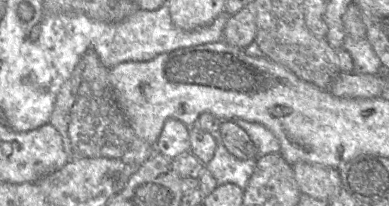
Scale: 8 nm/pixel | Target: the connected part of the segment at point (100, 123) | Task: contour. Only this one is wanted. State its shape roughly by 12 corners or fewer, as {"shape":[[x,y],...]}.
{"shape":[[87,49],[49,122],[69,160],[115,158],[137,169],[156,153]]}

